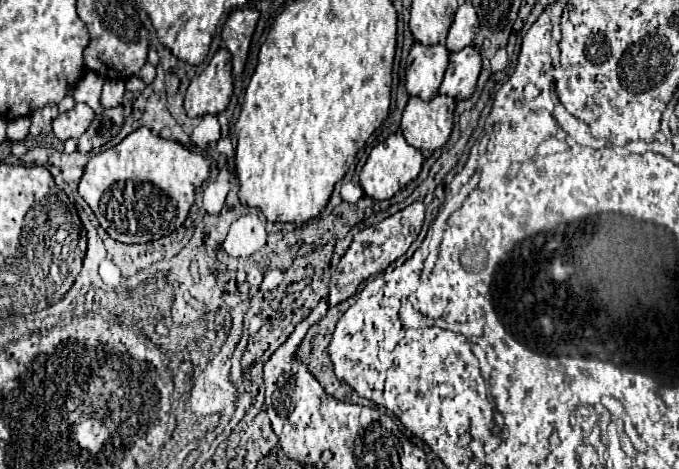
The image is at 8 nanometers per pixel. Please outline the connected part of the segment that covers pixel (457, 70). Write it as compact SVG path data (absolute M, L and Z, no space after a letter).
M466 47L458 53L450 53L448 69L444 73L438 91L456 101L468 99L474 93L480 67L482 67L482 57L474 47Z

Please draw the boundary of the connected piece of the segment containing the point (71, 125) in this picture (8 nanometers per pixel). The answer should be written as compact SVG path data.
M76 103L70 111L62 113L52 123L52 131L54 131L54 135L60 141L66 141L70 137L72 139L78 139L88 129L88 125L92 123L92 119L94 119L92 107L88 107L86 103Z

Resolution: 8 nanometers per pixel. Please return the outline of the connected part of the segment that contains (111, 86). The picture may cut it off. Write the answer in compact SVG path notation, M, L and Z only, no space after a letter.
M106 81L102 87L100 103L102 107L116 107L124 95L124 81Z

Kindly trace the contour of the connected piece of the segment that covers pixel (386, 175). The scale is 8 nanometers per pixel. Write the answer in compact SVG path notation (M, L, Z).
M394 133L390 135L386 141L378 143L372 151L370 151L370 157L368 161L364 163L362 171L360 171L360 185L364 189L364 193L372 199L390 199L392 195L396 195L406 183L414 181L422 169L422 153L414 147L410 147L406 143L406 139L402 137L402 133Z

